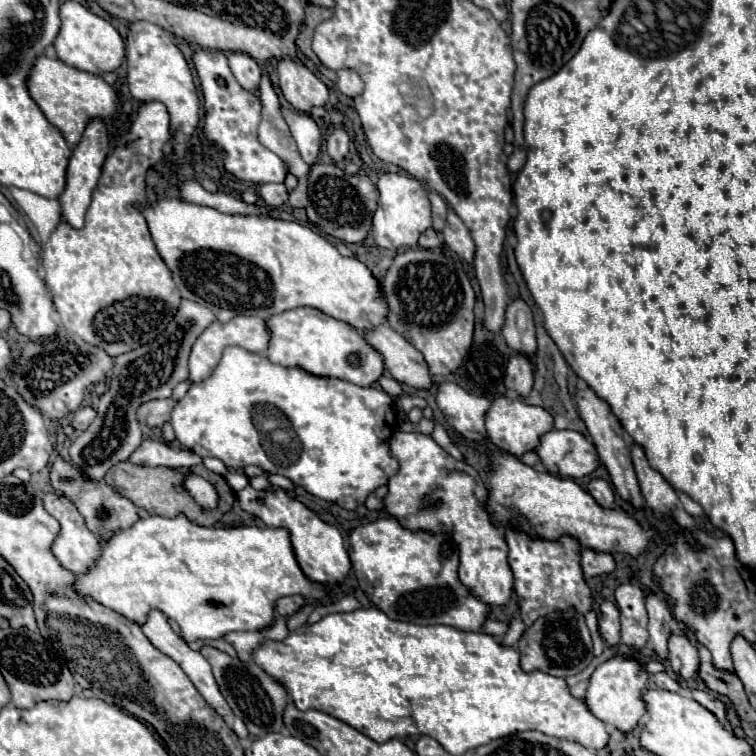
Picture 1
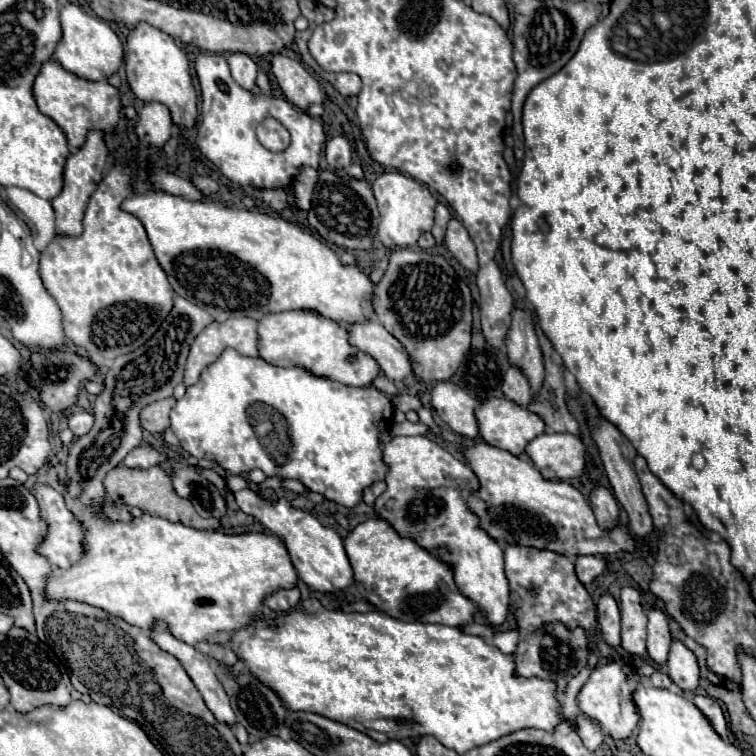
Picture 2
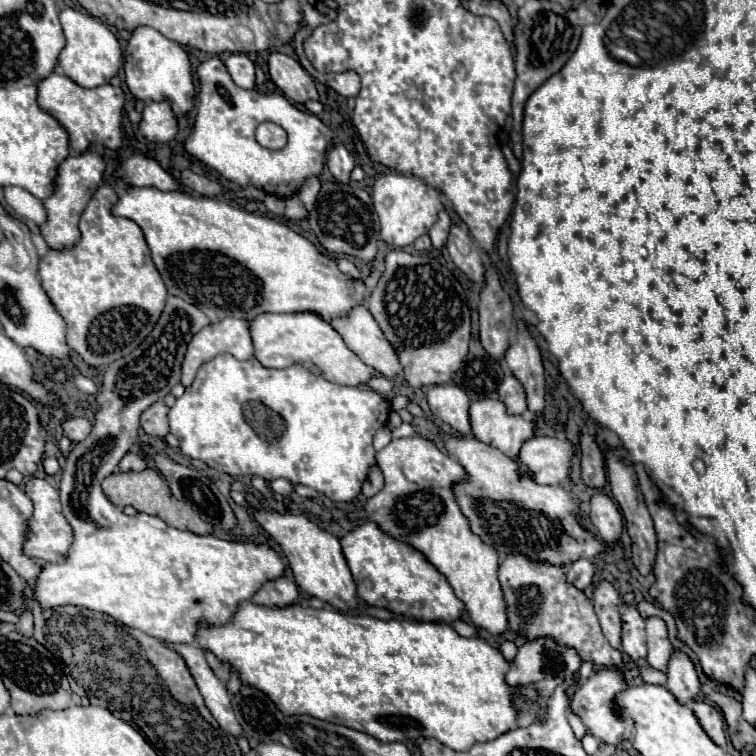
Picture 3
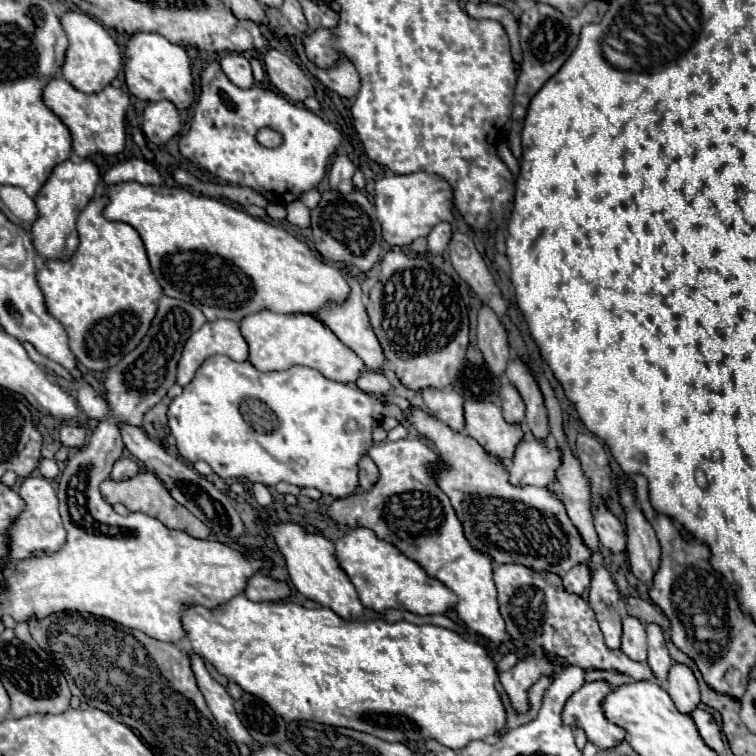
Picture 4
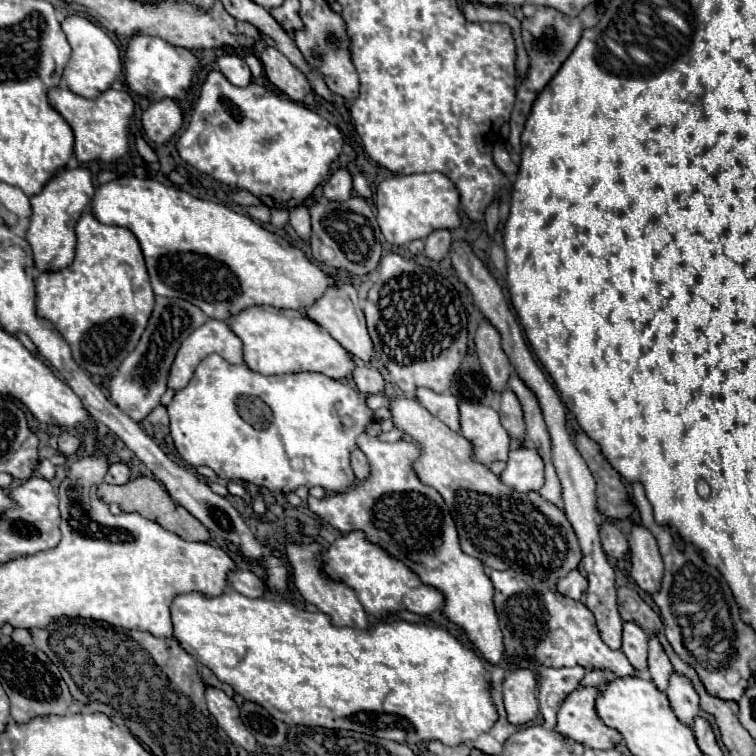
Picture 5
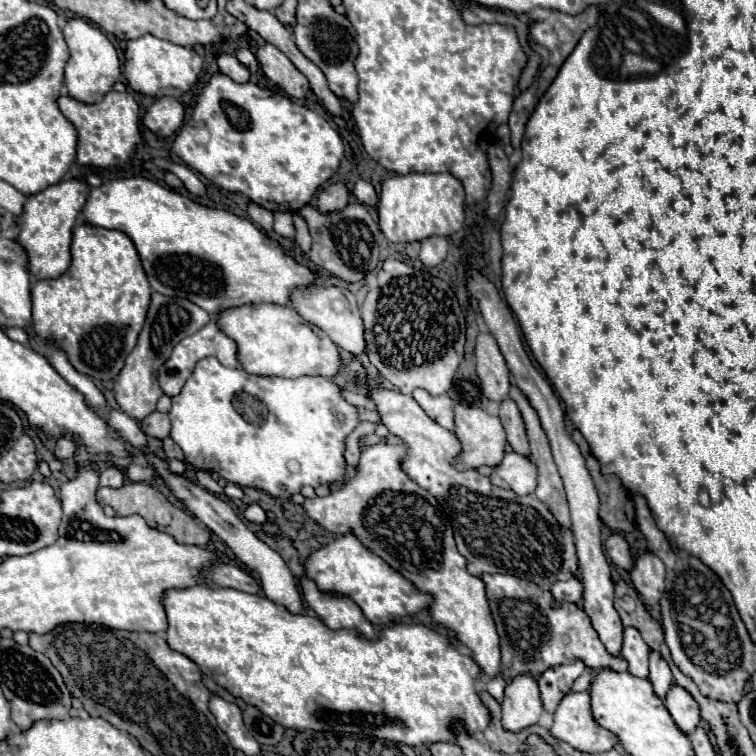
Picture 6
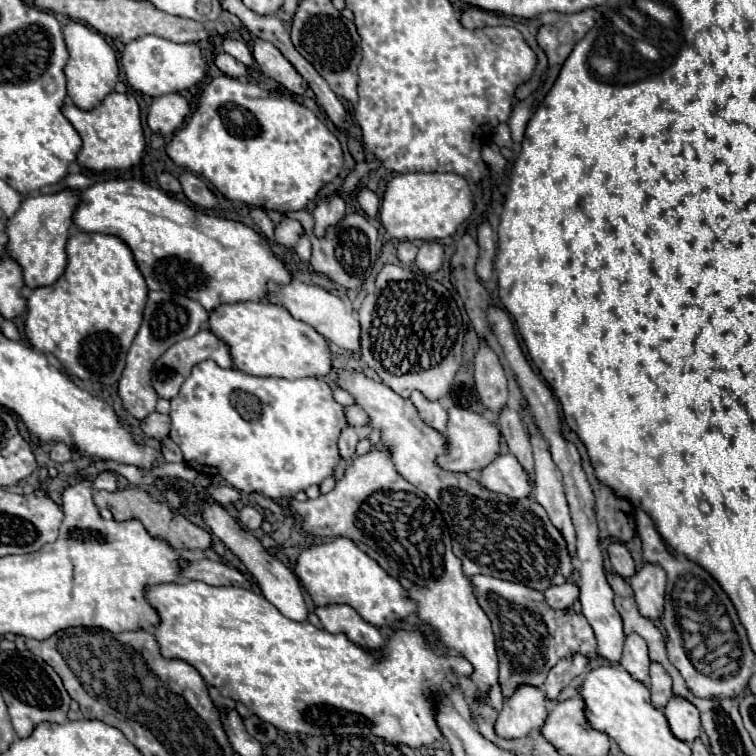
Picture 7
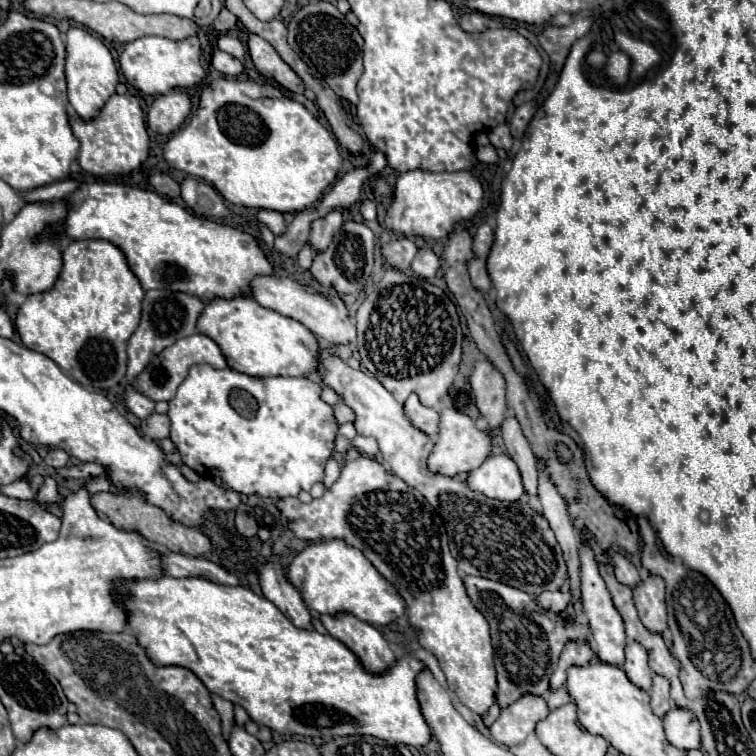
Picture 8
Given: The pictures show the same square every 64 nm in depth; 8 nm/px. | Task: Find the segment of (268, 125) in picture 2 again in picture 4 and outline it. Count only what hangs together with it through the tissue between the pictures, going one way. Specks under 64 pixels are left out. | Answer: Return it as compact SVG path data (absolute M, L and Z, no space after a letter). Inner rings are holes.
M262 128L258 134L256 134L256 138L258 138L258 142L262 144L262 146L280 146L282 144L282 134L280 132L276 132L276 130L272 130L272 128Z

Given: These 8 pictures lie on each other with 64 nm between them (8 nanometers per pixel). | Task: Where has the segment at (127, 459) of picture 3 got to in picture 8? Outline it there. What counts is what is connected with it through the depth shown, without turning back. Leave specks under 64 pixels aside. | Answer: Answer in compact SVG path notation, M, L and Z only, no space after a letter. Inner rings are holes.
M106 474L104 476L96 476L86 484L86 490L90 494L94 494L94 492L110 492L110 488L112 488L112 482L110 482L110 478Z

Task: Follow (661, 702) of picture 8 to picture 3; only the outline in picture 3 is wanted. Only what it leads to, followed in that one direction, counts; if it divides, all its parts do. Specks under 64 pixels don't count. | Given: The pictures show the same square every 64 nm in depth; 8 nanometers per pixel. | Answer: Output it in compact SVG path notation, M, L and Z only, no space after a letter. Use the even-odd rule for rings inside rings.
M650 616L646 620L646 632L648 632L648 664L656 670L666 672L668 658L672 654L672 644L668 640L668 630L662 618Z

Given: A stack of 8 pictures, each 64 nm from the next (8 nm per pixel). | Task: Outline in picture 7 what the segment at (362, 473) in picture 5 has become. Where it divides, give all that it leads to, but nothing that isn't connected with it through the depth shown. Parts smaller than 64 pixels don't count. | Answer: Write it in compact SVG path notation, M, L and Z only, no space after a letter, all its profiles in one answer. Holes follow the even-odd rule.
M350 426L350 428L346 428L346 430L340 434L340 440L338 440L340 456L342 456L344 460L352 460L352 458L356 456L356 444L358 444L358 440L360 440L362 436L366 436L366 434L368 434L368 430L364 430L364 426L360 426L360 428Z

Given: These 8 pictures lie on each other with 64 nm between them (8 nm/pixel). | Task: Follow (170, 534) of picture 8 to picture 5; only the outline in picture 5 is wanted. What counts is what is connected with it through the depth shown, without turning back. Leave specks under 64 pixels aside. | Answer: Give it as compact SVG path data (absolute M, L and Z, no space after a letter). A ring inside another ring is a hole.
M138 476L122 486L114 486L114 484L100 484L98 486L98 496L106 502L106 504L112 504L116 502L124 512L138 512L142 514L144 518L148 520L156 520L160 526L164 526L166 530L170 532L176 532L178 536L186 538L186 540L196 540L196 542L206 542L210 536L208 536L208 530L202 526L200 520L196 520L186 508L182 508L180 504L176 504L170 494L160 486L158 480L154 480L152 476Z

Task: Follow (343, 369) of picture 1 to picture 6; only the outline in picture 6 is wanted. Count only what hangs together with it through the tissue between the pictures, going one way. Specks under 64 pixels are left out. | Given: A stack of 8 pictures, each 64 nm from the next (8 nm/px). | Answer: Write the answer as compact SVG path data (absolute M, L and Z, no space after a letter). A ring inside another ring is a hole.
M248 304L244 308L228 308L218 318L220 328L238 344L240 366L258 376L298 378L318 374L332 378L342 372L344 364L338 346L314 326L302 322L294 326L294 308L278 304Z

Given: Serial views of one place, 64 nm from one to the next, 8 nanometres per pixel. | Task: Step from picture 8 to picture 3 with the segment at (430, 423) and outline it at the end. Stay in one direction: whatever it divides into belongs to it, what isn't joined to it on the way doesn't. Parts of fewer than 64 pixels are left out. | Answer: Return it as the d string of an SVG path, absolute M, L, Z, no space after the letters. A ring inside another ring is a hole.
M438 384L428 388L428 404L432 414L446 422L454 432L462 436L472 434L470 426L470 398L468 394L454 384Z

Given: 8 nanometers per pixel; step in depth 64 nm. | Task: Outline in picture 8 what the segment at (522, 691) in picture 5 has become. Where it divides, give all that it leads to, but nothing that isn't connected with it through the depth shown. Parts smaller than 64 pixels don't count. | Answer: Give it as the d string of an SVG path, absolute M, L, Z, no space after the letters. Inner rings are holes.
M524 694L514 704L500 712L500 718L490 726L492 740L504 746L514 746L526 740L536 724L548 716L548 704L542 696Z

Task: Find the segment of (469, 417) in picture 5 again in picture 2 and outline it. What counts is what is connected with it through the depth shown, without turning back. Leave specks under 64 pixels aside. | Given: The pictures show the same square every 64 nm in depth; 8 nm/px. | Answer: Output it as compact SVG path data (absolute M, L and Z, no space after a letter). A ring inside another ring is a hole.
M508 398L484 400L482 406L476 410L476 418L480 424L482 440L490 446L508 450L514 456L520 456L524 452L524 448L528 446L528 442L532 442L538 434L544 434L544 430L546 430L546 422L536 412L530 412L530 410L522 408L520 404L508 400Z

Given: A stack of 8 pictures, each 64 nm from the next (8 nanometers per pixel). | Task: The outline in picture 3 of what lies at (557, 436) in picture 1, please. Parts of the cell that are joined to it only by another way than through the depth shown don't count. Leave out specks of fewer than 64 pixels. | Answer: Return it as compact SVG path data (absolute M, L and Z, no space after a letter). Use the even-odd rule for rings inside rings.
M534 436L520 450L520 466L534 474L538 484L562 484L572 470L578 448L568 440L552 436Z

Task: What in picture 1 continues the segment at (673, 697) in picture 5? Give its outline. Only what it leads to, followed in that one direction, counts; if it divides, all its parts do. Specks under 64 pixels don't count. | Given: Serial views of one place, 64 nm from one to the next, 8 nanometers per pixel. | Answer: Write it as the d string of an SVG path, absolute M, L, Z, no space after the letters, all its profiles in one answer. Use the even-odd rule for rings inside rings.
M686 632L672 634L668 640L668 650L672 670L684 678L694 678L698 672L698 650L690 642L690 636Z

